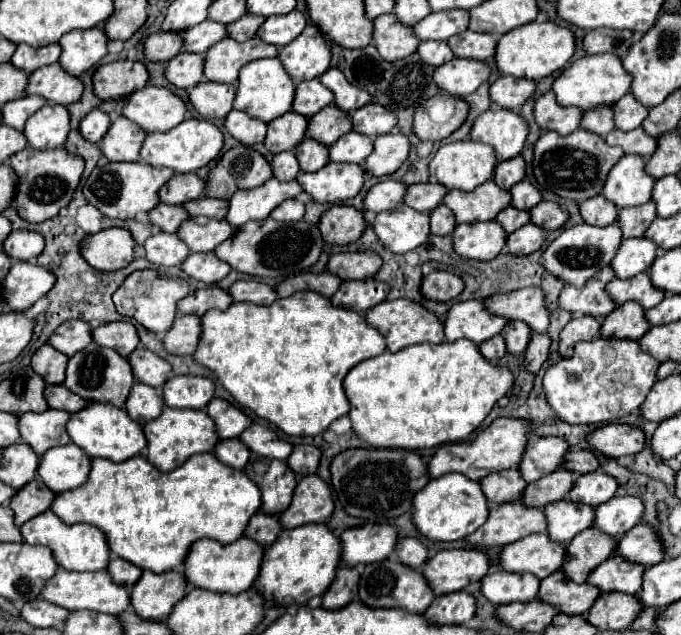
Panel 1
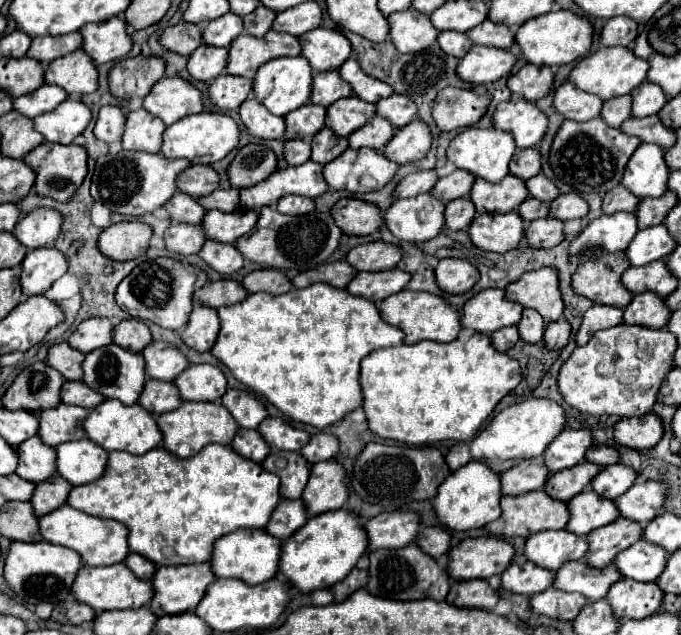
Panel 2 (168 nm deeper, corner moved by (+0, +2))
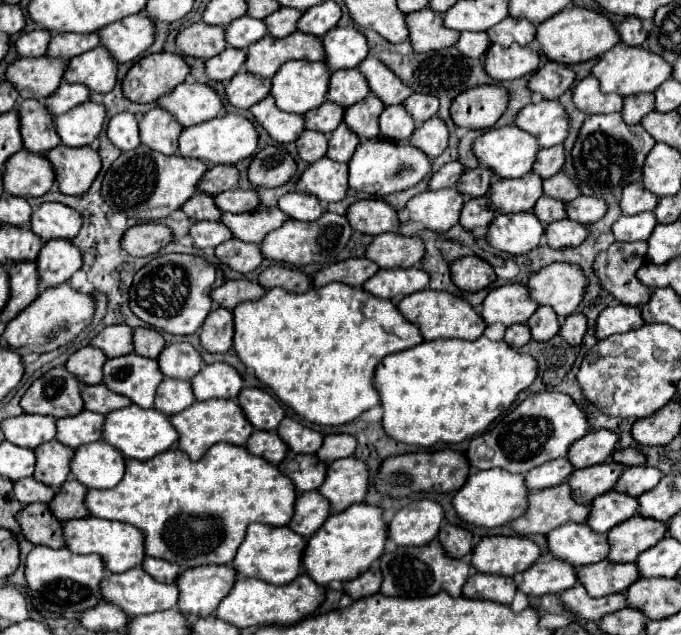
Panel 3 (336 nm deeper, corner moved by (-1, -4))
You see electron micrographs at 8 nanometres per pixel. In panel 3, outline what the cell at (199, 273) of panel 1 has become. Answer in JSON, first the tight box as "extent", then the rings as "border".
{"extent":[216,238,262,274],"border":[[[236,238],[216,246],[216,256],[224,266],[240,274],[252,272],[262,262],[262,254],[256,244],[246,244]]]}

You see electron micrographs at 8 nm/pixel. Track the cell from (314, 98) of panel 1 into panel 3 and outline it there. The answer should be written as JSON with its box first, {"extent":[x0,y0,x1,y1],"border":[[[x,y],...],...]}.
{"extent":[326,68,370,108],"border":[[[348,68],[348,70],[338,70],[330,76],[326,100],[348,108],[348,106],[364,100],[368,96],[368,92],[370,92],[370,88],[368,88],[366,80],[362,78],[362,74],[356,72],[356,68]]]}

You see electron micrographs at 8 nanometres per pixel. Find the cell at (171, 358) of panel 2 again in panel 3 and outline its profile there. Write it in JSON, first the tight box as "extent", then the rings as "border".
{"extent":[156,342,202,380],"border":[[[186,342],[182,344],[170,344],[160,352],[156,358],[160,372],[166,378],[178,378],[178,380],[190,380],[196,376],[202,368],[202,358],[200,354]]]}

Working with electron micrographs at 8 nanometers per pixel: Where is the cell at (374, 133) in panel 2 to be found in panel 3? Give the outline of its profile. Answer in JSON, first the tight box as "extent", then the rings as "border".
{"extent":[380,104,416,142],"border":[[[402,104],[384,108],[384,112],[380,116],[380,138],[382,140],[406,142],[410,138],[410,134],[414,132],[414,128],[416,128],[416,124],[406,114]]]}

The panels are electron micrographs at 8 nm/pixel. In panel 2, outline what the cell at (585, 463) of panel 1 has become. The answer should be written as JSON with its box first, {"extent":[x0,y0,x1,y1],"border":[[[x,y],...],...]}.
{"extent":[587,446,621,466],"border":[[[593,446],[587,452],[587,460],[599,466],[609,466],[609,464],[617,464],[621,462],[621,452],[613,446]]]}

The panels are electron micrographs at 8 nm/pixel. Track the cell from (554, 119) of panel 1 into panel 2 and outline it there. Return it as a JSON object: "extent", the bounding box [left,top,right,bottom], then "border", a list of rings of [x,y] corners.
{"extent":[553,82,603,122],"border":[[[565,82],[555,90],[555,100],[553,106],[557,112],[567,116],[569,120],[585,122],[591,118],[597,118],[603,108],[603,100],[595,94],[579,90],[573,82]]]}

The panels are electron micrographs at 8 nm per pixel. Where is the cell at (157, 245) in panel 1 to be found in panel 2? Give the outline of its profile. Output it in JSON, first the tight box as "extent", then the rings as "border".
{"extent":[165,224,207,256],"border":[[[171,224],[165,232],[165,246],[181,256],[197,254],[207,236],[201,224]]]}

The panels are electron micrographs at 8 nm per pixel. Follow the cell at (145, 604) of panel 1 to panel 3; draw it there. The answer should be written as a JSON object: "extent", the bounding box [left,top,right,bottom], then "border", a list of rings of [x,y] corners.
{"extent":[176,566,236,618],"border":[[[200,566],[188,568],[178,574],[178,602],[176,608],[188,618],[204,618],[216,612],[218,602],[230,592],[234,586],[236,572],[230,566]]]}

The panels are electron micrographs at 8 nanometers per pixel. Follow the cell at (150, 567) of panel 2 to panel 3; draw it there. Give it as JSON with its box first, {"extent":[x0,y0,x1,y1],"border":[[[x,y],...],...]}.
{"extent":[142,556,178,584],"border":[[[146,556],[144,562],[142,562],[142,570],[148,572],[156,582],[164,582],[164,584],[174,584],[176,576],[178,576],[178,566],[176,564],[170,564],[166,560],[160,560],[160,558],[150,558]]]}

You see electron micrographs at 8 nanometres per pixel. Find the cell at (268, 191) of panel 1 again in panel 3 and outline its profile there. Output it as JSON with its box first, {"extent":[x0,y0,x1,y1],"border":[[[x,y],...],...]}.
{"extent":[296,158,348,204],"border":[[[320,158],[302,172],[296,182],[296,190],[312,194],[324,204],[338,202],[348,190],[348,164]]]}

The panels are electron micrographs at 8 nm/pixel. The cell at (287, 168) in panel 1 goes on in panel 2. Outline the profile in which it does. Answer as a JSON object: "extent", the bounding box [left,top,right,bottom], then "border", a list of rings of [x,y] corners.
{"extent":[285,138,311,166],"border":[[[293,138],[285,144],[285,160],[289,166],[305,164],[311,158],[311,144],[303,138]]]}

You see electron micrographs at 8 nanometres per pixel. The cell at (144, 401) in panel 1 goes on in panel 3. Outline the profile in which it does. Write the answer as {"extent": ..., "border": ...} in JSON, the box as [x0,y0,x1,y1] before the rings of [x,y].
{"extent":[154,378,194,416],"border":[[[164,378],[156,390],[154,408],[164,412],[166,416],[172,416],[188,408],[192,402],[194,402],[194,394],[192,394],[190,382]]]}

